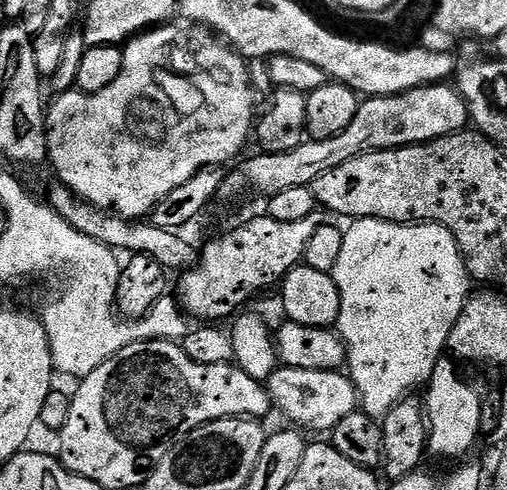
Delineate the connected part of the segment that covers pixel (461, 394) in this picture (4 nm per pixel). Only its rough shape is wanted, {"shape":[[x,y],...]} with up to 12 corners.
{"shape":[[439,358],[425,386],[427,448],[480,444],[483,405]]}

